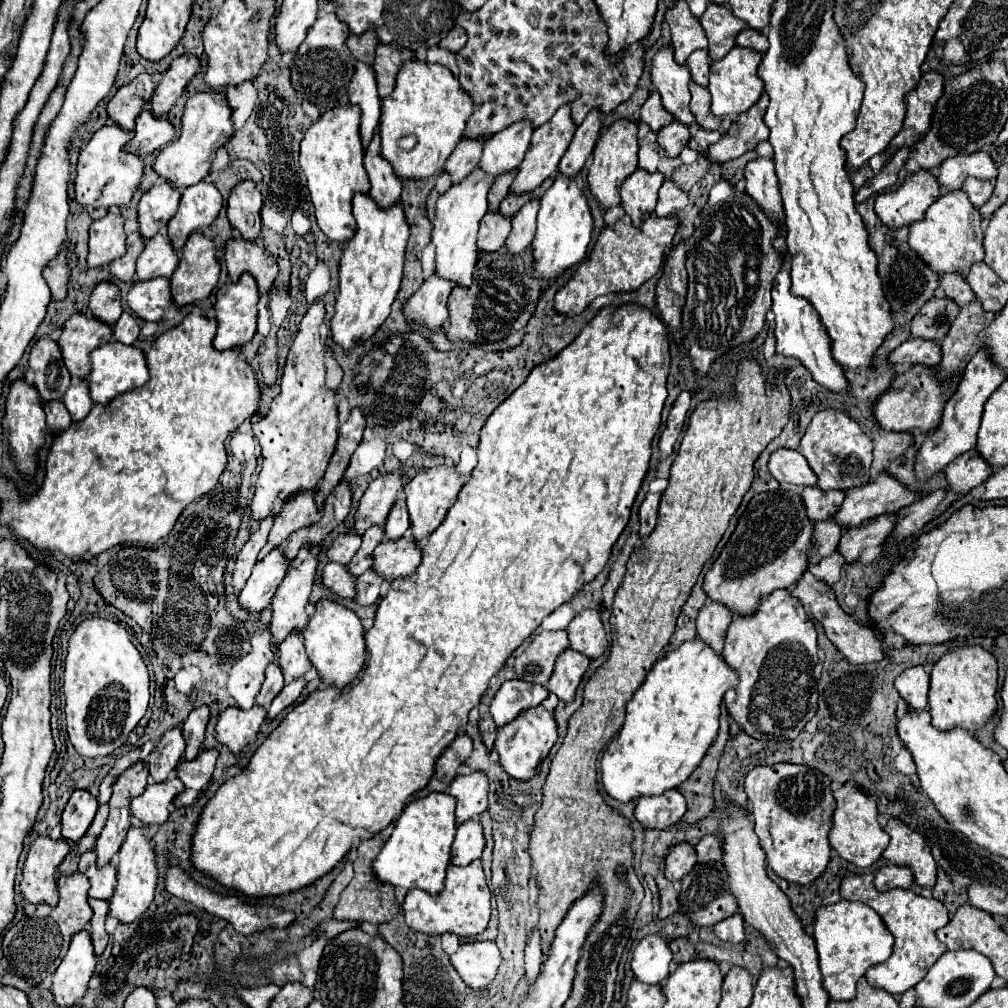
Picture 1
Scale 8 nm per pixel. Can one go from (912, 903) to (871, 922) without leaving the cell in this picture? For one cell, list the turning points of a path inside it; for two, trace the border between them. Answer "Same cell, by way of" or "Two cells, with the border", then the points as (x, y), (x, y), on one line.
Two cells, with the border (843, 899), (863, 902), (882, 917), (883, 923), (886, 924), (888, 930), (892, 932), (895, 938), (892, 956), (888, 958)

